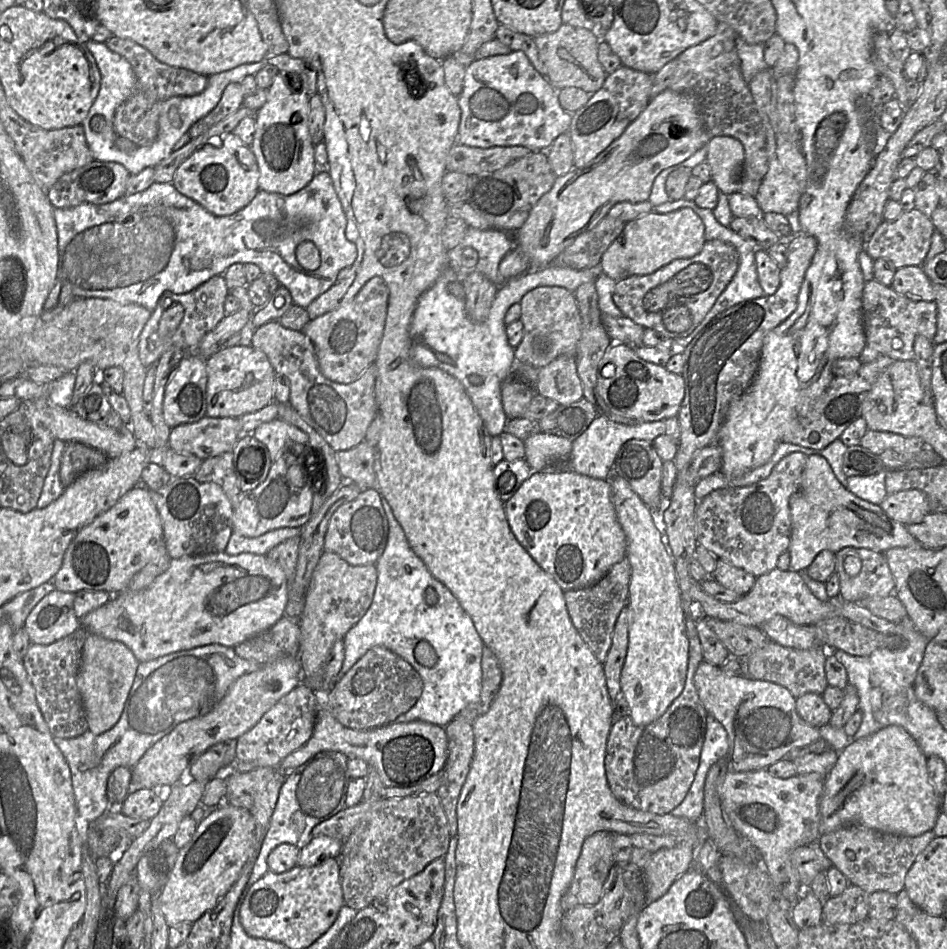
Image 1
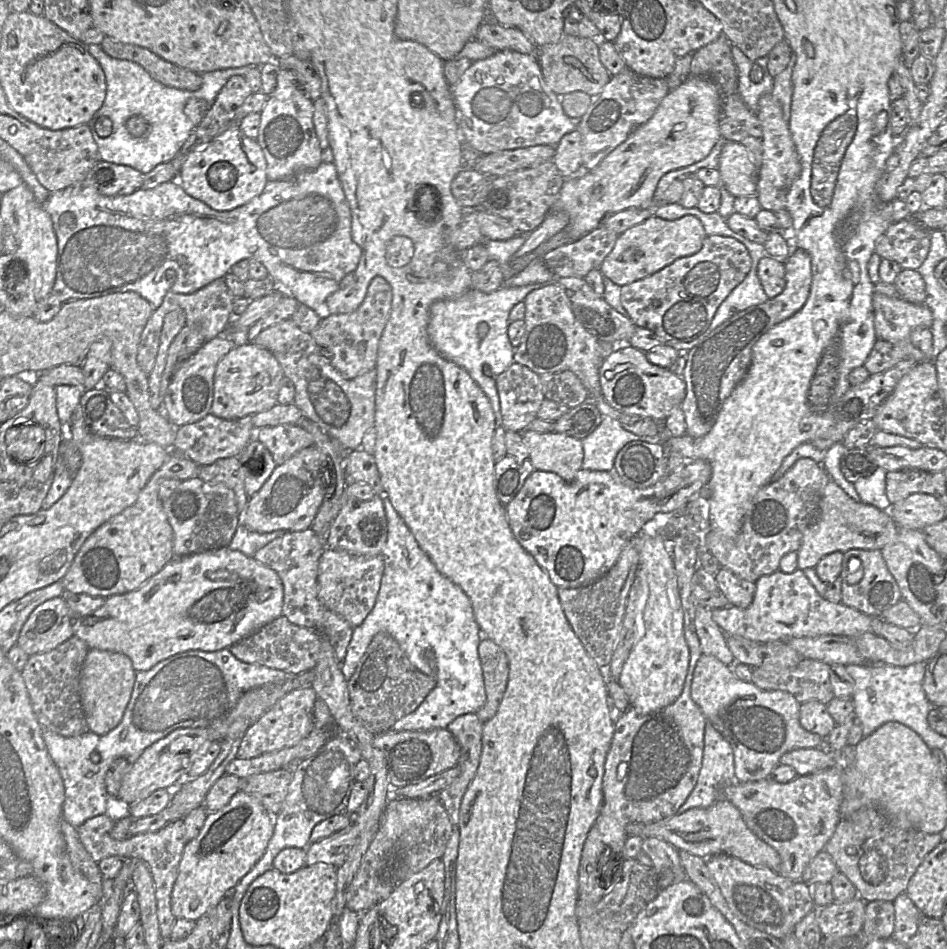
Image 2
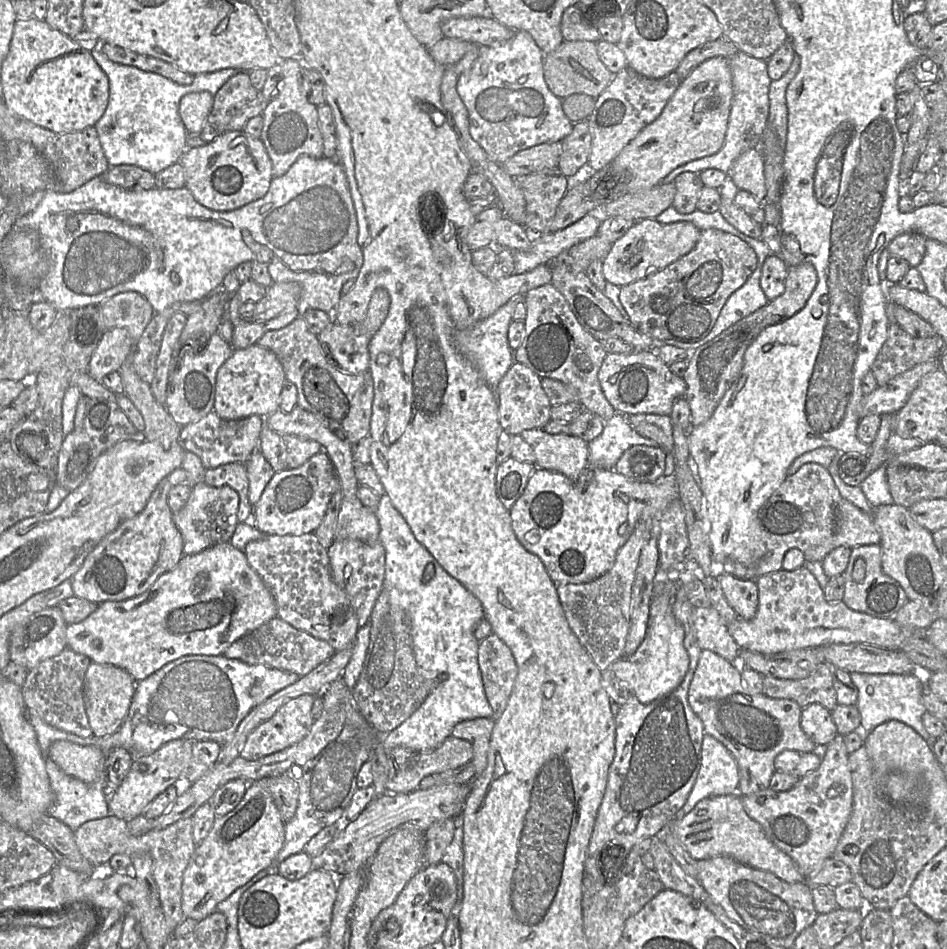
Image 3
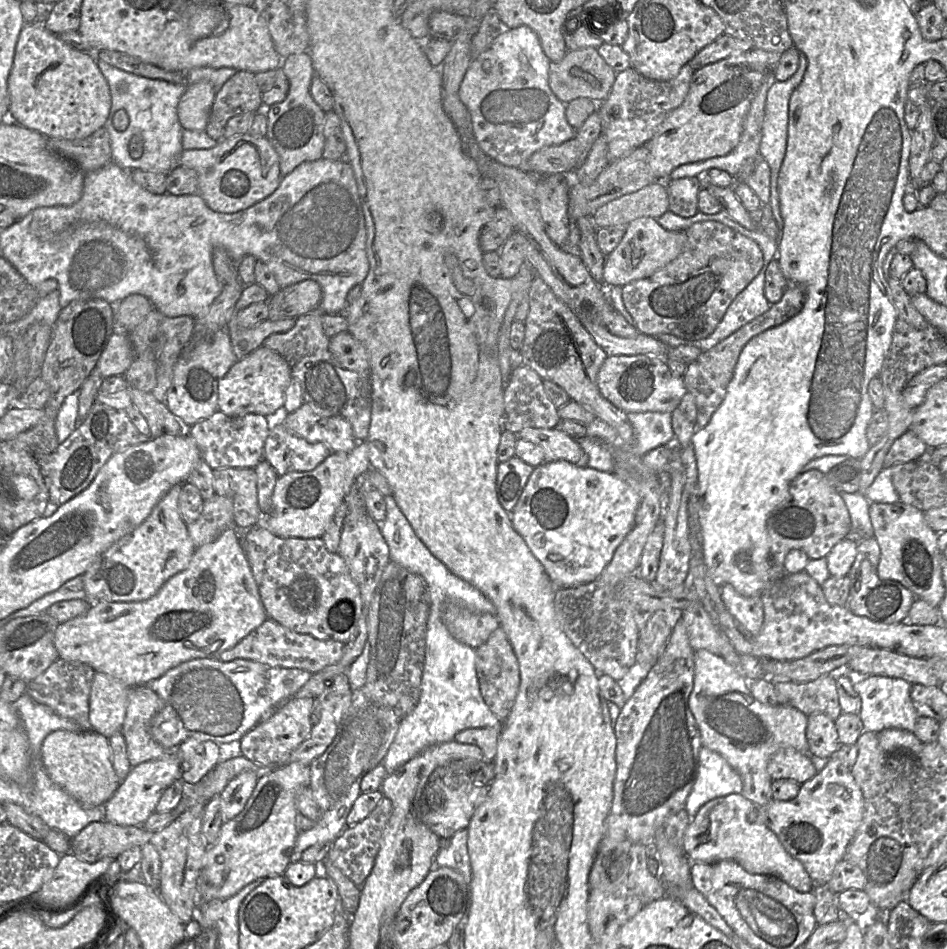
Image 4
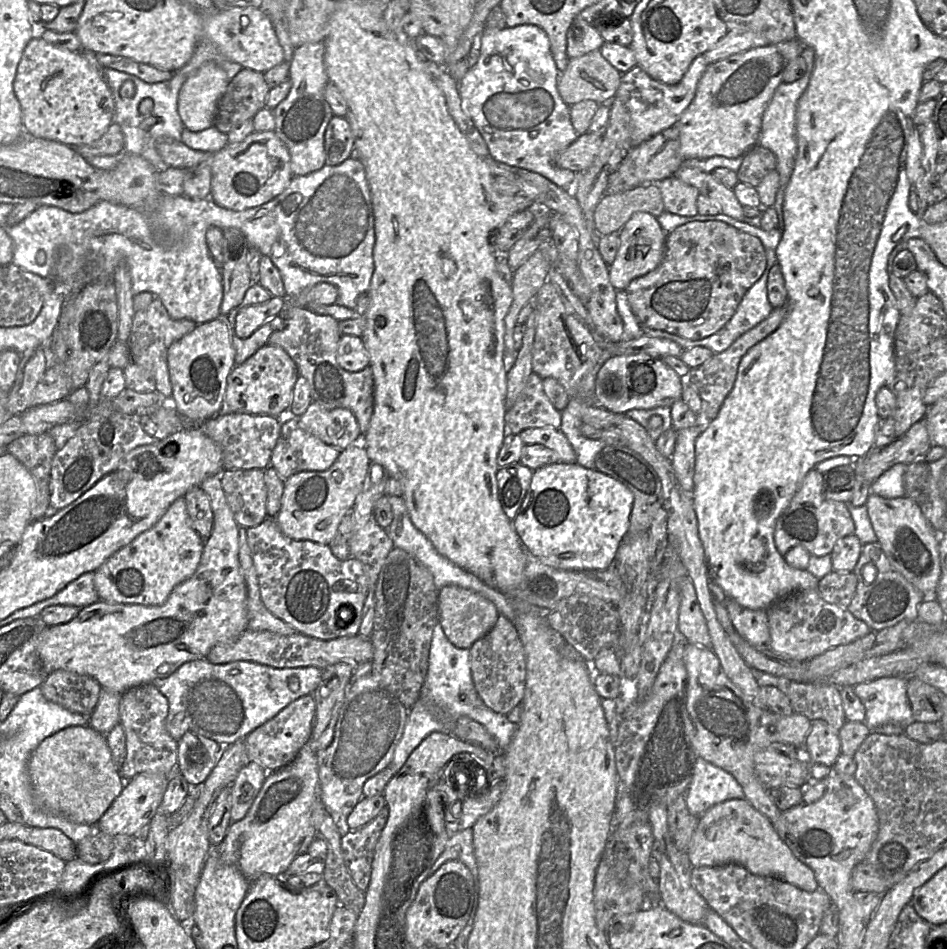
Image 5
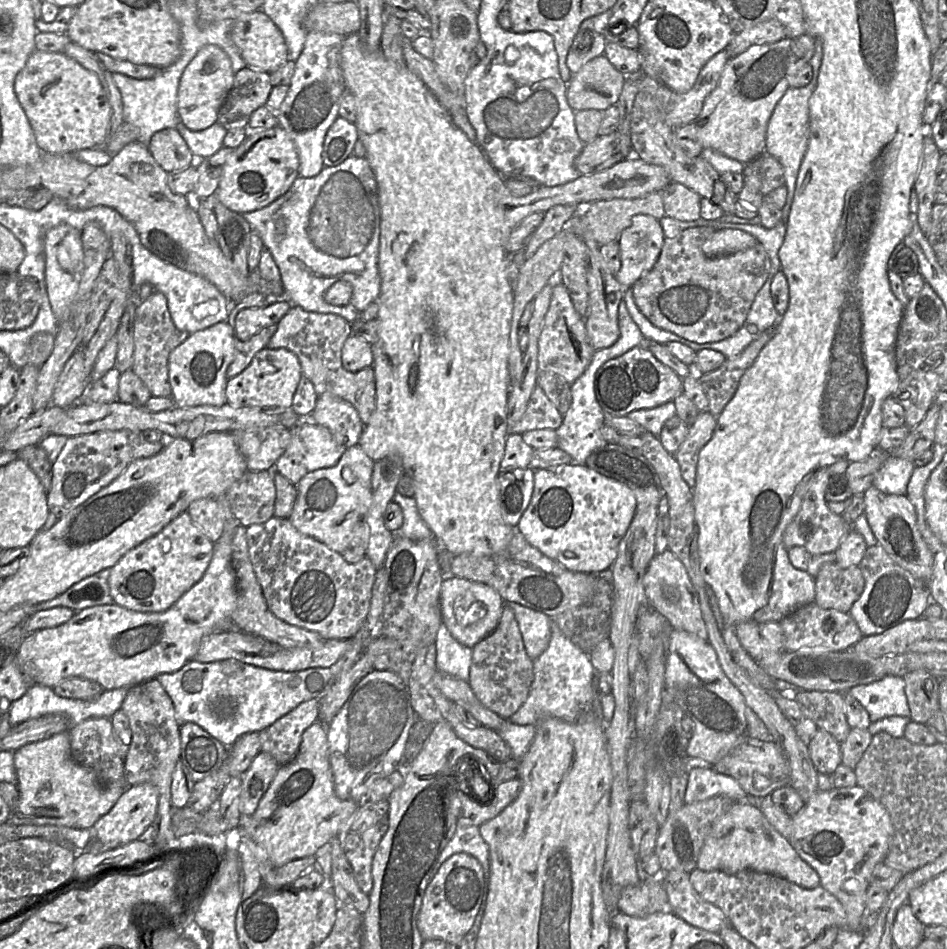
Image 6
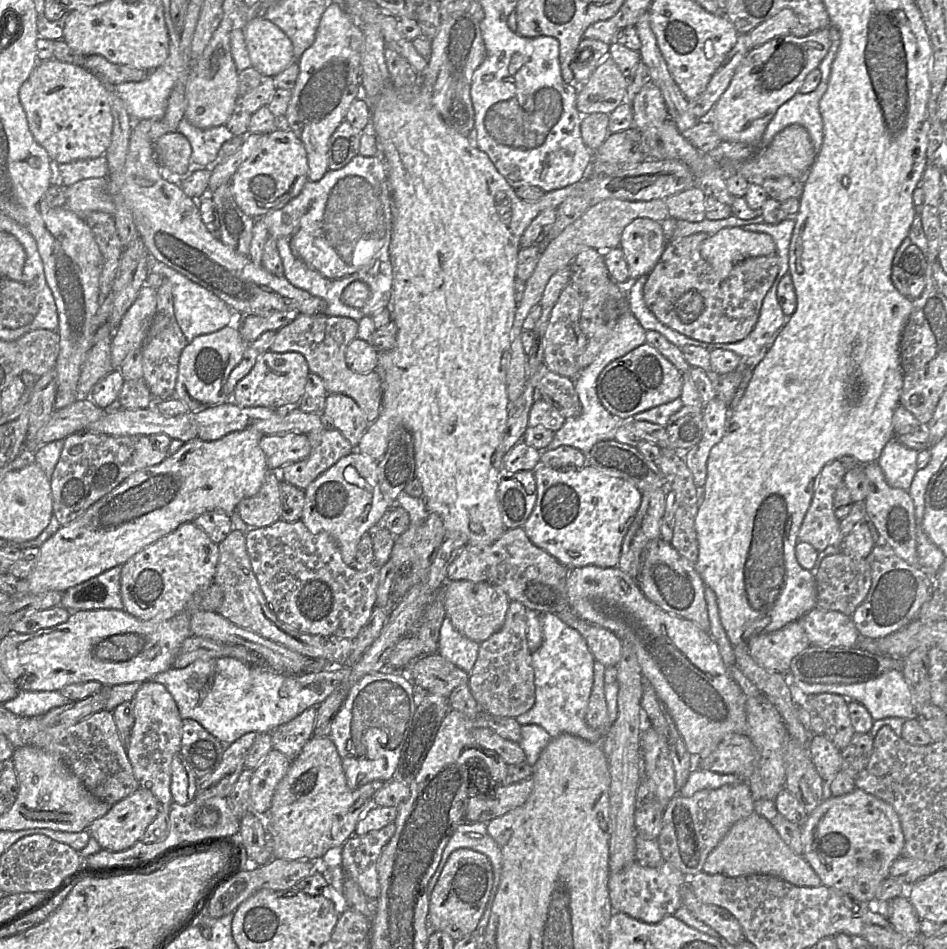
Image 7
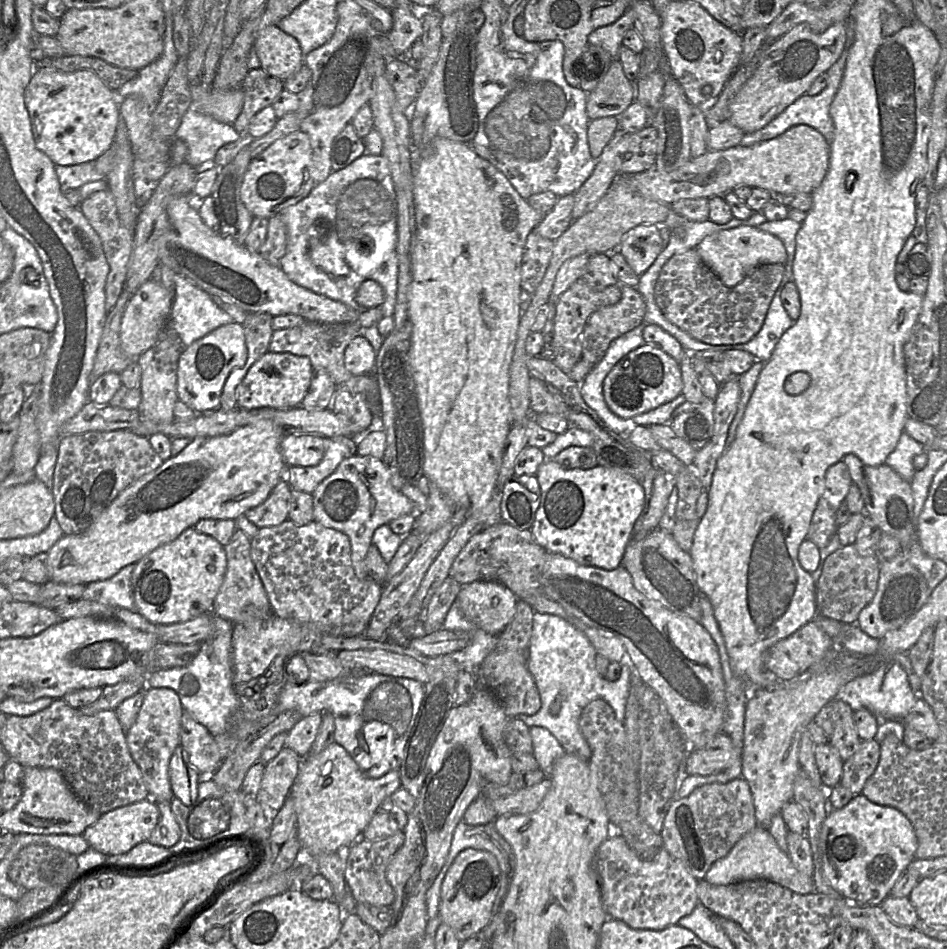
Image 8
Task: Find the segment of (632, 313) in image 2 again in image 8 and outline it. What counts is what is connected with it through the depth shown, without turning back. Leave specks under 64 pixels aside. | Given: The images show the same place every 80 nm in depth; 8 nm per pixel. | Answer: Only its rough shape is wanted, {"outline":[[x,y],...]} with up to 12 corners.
{"outline":[[692,248],[664,264],[665,318],[712,345],[761,329],[784,272],[727,287]]}

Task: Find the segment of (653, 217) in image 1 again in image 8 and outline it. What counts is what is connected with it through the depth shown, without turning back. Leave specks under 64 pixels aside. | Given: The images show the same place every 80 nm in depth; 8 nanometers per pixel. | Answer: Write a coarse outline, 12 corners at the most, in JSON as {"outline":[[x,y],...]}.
{"outline":[[640,224],[618,249],[641,276],[662,252],[657,224]]}

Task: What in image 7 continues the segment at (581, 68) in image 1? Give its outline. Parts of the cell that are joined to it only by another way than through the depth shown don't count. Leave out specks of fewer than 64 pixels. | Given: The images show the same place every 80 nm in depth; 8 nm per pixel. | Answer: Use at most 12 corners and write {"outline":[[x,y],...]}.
{"outline":[[607,56],[578,87],[582,116],[625,102],[627,78]]}

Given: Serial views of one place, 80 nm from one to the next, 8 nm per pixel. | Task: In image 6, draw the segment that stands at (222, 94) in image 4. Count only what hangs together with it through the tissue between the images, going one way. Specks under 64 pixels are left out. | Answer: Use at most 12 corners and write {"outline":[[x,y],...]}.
{"outline":[[249,67],[234,76],[217,123],[247,127],[266,104],[270,74]]}

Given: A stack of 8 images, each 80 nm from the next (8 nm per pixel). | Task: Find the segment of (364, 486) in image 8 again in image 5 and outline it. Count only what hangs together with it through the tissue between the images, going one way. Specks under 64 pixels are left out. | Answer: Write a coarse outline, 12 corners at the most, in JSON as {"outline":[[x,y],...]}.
{"outline":[[364,445],[329,469],[285,479],[273,517],[295,540],[329,544],[370,464]]}

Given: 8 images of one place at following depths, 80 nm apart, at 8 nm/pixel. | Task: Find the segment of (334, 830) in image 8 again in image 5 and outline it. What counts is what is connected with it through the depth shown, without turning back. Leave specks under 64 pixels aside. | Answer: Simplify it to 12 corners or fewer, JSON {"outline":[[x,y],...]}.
{"outline":[[317,753],[268,772],[221,860],[283,876],[316,839]]}

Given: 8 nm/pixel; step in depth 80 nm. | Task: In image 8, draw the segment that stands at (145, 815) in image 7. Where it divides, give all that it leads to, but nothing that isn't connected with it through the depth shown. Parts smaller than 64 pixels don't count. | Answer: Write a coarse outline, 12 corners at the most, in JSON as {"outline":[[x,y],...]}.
{"outline":[[152,799],[100,816],[82,834],[106,856],[149,839],[159,820]]}

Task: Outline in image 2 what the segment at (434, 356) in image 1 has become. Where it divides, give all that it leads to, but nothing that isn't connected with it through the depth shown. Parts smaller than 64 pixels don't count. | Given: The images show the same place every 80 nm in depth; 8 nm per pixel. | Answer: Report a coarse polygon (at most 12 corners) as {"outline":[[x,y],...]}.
{"outline":[[549,283],[434,302],[433,347],[464,368],[502,426],[496,379],[514,363],[512,308]]}

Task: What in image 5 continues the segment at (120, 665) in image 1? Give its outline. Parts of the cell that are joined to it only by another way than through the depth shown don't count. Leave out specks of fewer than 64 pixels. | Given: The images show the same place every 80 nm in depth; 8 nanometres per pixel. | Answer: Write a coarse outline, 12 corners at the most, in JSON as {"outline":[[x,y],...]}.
{"outline":[[103,689],[89,726],[107,735],[120,723],[121,694]]}

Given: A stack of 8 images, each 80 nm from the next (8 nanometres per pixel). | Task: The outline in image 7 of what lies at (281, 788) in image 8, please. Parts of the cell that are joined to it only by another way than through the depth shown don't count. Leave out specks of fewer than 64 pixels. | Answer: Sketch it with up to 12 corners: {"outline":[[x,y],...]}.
{"outline":[[271,750],[250,781],[250,811],[264,815],[291,761]]}

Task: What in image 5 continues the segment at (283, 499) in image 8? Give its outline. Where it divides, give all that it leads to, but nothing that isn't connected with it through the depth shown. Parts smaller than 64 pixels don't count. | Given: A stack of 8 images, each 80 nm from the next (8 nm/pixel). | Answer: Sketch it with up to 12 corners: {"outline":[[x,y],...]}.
{"outline":[[264,470],[219,477],[239,527],[267,518]]}

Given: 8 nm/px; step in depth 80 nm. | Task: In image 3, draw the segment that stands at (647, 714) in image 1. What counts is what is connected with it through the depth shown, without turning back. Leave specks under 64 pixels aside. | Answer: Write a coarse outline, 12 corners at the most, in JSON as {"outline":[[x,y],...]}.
{"outline":[[669,594],[610,670],[641,703],[672,692],[689,667]]}

